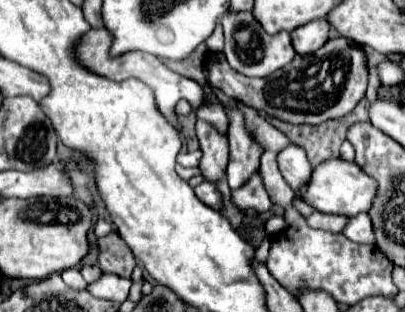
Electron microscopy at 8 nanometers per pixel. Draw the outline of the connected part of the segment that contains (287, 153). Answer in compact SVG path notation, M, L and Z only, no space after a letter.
M288 145L278 153L278 165L280 165L280 173L282 177L288 181L288 185L292 187L294 193L298 193L302 189L302 185L306 185L306 181L310 181L310 173L314 171L314 167L310 165L304 147L298 145Z

